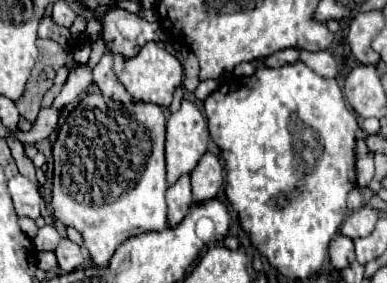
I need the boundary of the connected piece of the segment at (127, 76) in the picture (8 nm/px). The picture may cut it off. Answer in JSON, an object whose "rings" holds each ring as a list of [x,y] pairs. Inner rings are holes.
{"rings":[[[148,42],[136,58],[124,60],[122,56],[114,56],[114,72],[136,102],[152,102],[166,108],[172,104],[172,94],[182,84],[182,78],[184,78],[180,60],[170,52],[166,52],[156,42]]]}

